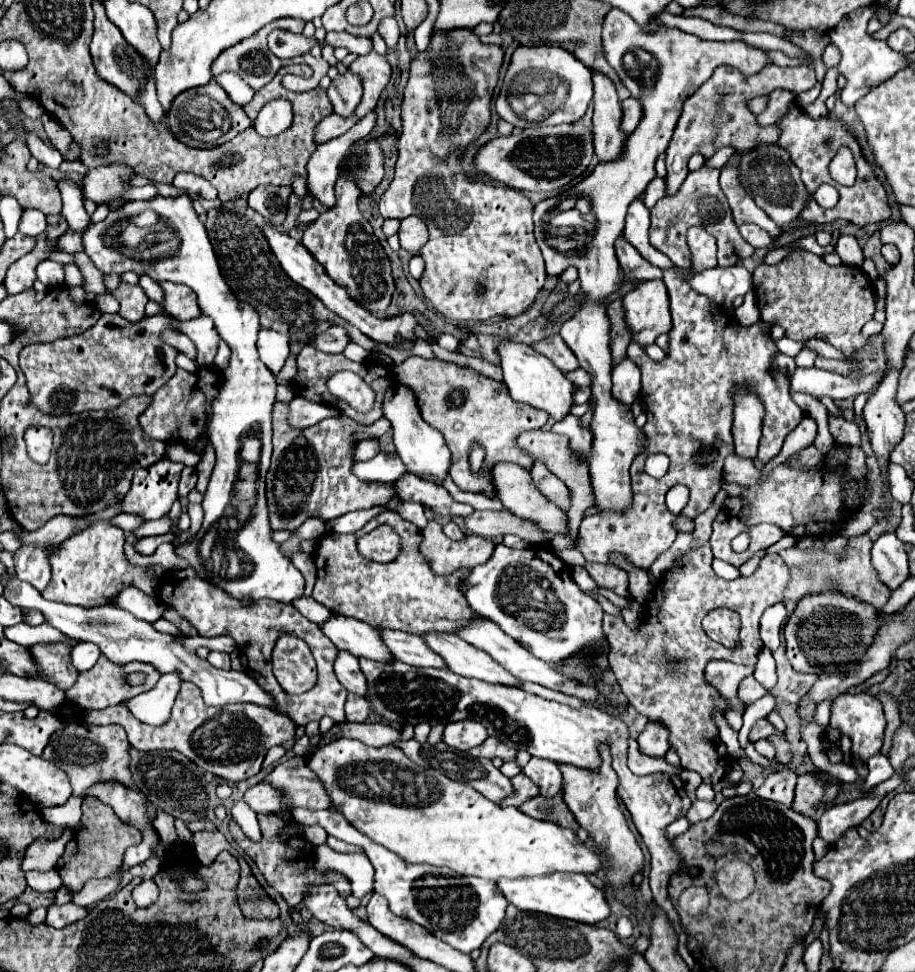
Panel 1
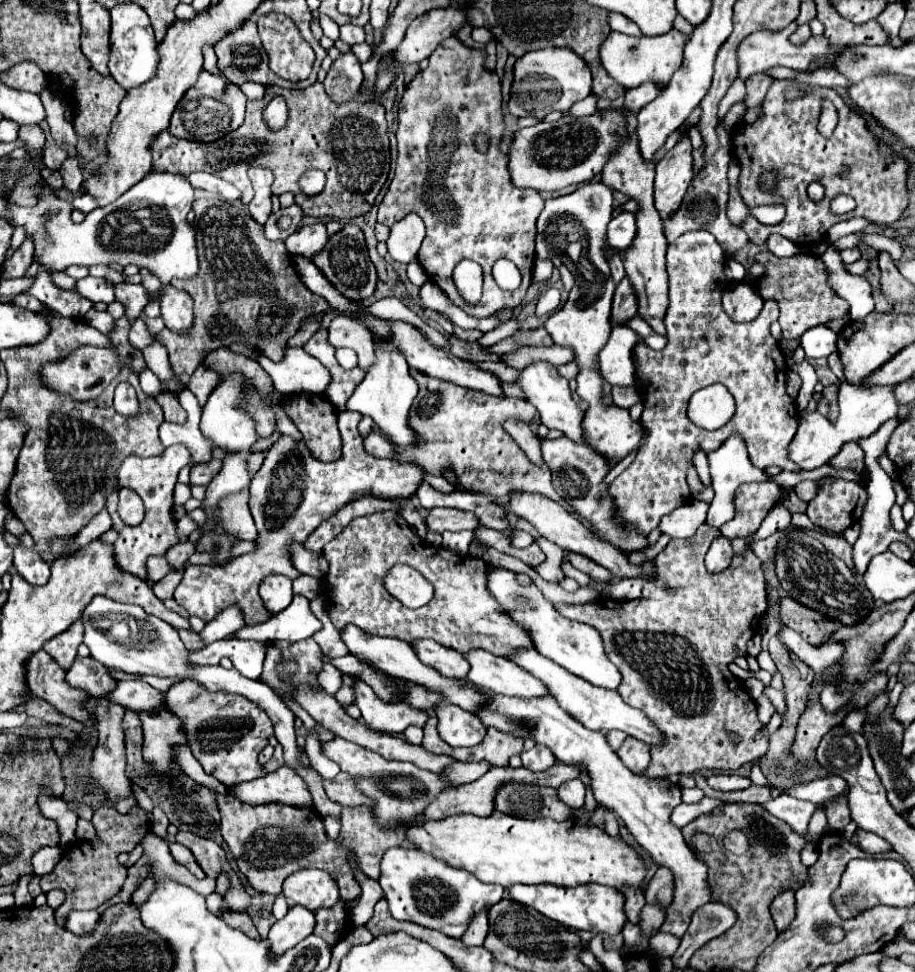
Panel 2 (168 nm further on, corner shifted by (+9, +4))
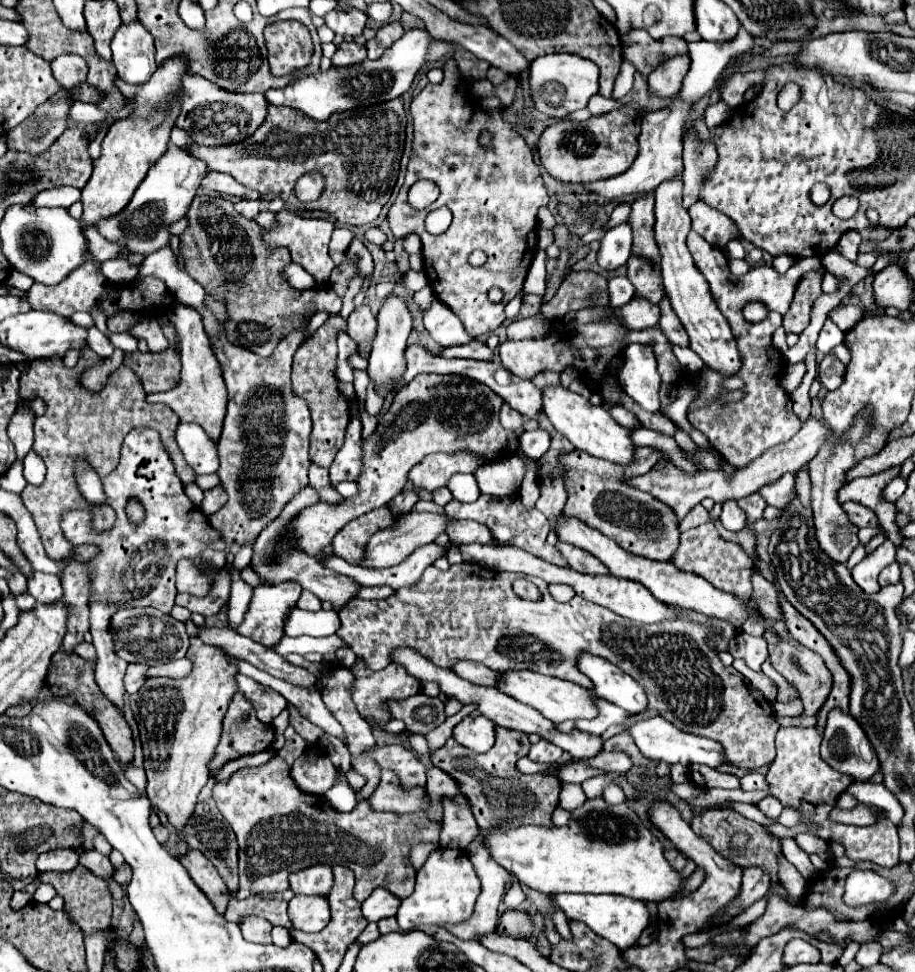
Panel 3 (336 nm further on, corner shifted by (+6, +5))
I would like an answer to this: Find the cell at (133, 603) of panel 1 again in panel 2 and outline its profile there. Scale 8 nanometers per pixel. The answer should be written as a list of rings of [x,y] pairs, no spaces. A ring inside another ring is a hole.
[[[178,629],[177,631],[187,650],[196,651],[202,649],[205,646],[198,633],[186,629]]]

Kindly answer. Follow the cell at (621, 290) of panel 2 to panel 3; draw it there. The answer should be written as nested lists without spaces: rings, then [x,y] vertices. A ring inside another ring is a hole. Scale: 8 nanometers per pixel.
[[[631,255],[627,261],[627,277],[635,285],[635,295],[645,297],[651,303],[659,303],[659,299],[663,299],[665,287],[661,281],[661,271],[655,271],[647,259]]]

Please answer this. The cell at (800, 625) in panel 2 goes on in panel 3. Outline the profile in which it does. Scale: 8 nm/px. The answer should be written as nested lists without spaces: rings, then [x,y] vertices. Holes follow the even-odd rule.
[[[753,571],[751,583],[753,583],[753,591],[751,591],[749,599],[755,599],[759,611],[763,611],[763,615],[767,615],[771,619],[781,619],[783,615],[779,611],[779,595],[773,589],[773,585],[759,571]]]

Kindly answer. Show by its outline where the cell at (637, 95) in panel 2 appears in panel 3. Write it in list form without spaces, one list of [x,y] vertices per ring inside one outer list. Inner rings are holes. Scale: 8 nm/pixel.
[[[677,55],[663,61],[651,75],[649,75],[649,91],[659,97],[671,97],[679,91],[681,79],[689,71],[689,55]]]

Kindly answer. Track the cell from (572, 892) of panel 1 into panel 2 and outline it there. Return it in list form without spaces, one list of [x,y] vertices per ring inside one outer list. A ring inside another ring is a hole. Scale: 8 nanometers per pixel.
[[[514,884],[506,888],[510,898],[526,904],[534,910],[538,910],[540,914],[564,924],[566,928],[574,928],[574,930],[588,930],[594,934],[608,934],[614,936],[622,930],[624,926],[624,896],[622,892],[602,886],[602,884],[582,884],[576,888],[560,888],[554,884]]]

